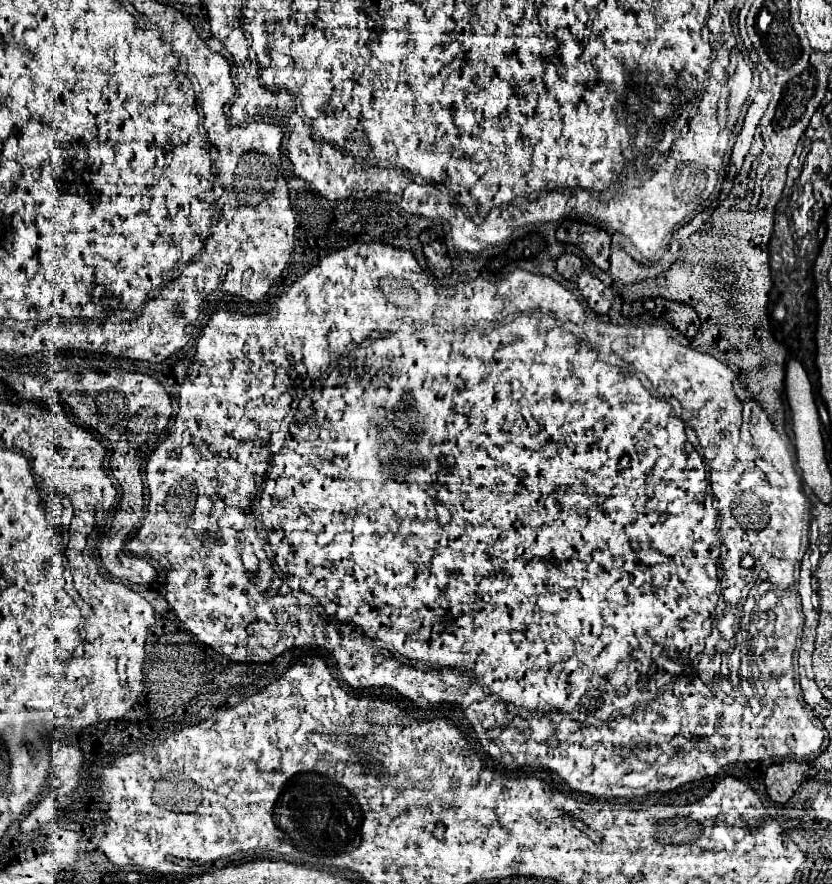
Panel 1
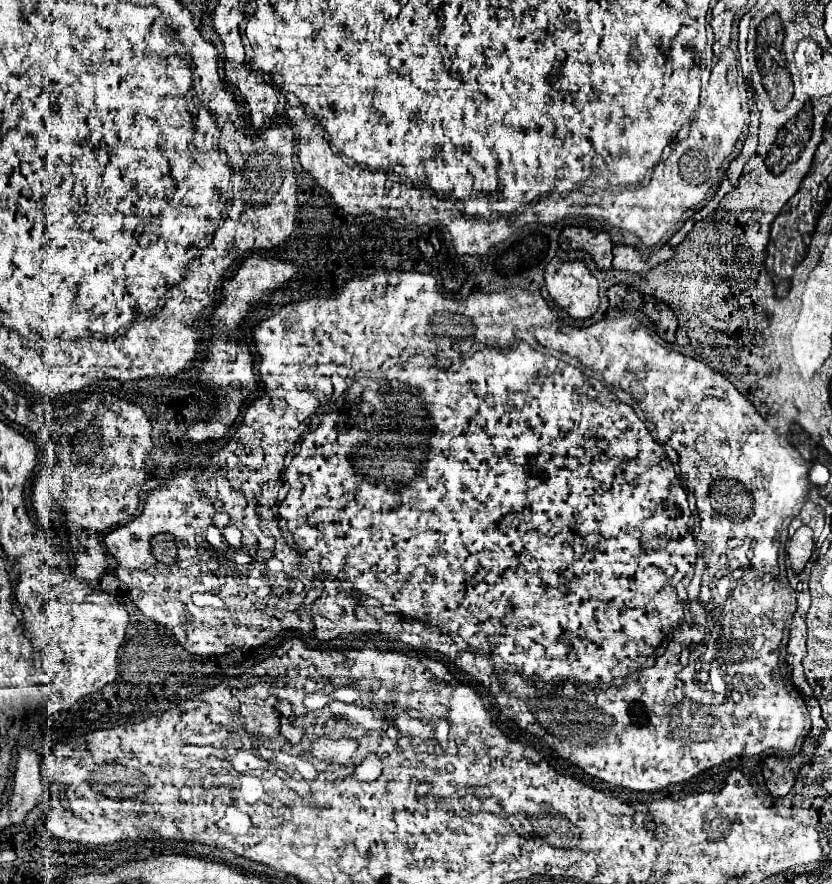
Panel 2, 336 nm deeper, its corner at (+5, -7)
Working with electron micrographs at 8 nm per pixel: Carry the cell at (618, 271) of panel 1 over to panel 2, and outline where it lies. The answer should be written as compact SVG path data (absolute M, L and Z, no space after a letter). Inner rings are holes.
M626 246L626 250L614 250L614 262L612 268L616 270L628 270L628 272L646 272L650 264L640 256L640 252L632 246Z

